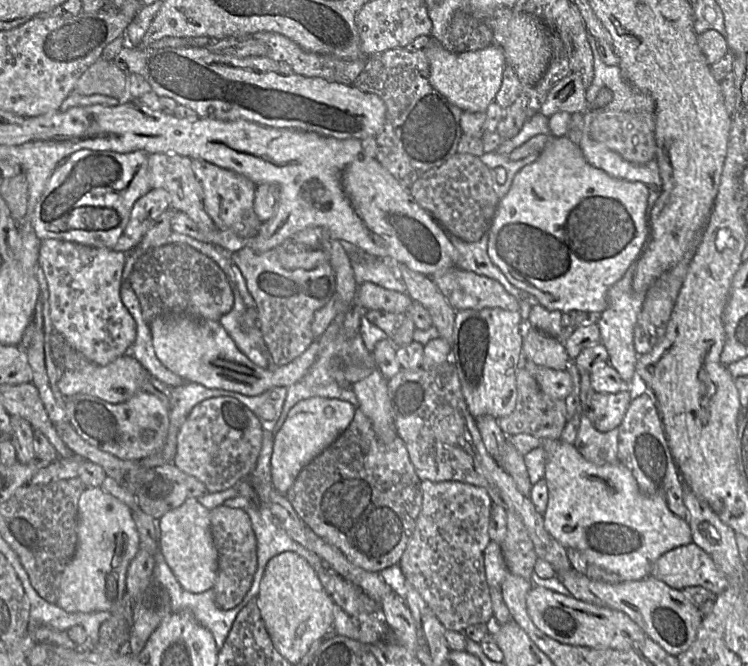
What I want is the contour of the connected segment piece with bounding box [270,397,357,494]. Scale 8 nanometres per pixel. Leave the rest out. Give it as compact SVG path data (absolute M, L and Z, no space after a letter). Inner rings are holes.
M314 397L297 403L274 435L270 461L271 481L275 490L286 494L301 470L327 449L350 425L357 408L336 398Z

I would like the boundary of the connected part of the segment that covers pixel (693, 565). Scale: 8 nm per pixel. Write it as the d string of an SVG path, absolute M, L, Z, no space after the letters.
M694 543L676 547L661 555L652 565L650 576L682 590L701 586L719 594L728 585L711 556Z

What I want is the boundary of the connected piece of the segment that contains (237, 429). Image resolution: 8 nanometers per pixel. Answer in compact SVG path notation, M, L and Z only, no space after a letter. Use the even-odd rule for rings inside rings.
M220 396L207 399L194 406L181 425L177 435L175 457L166 464L197 478L206 486L209 493L221 492L251 475L261 452L263 436L263 421L236 398Z

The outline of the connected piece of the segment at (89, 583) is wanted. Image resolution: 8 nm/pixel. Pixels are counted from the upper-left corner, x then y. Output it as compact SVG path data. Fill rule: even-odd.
M100 487L86 488L78 502L76 551L62 574L56 604L68 613L117 610L124 601L127 569L139 550L132 509Z

